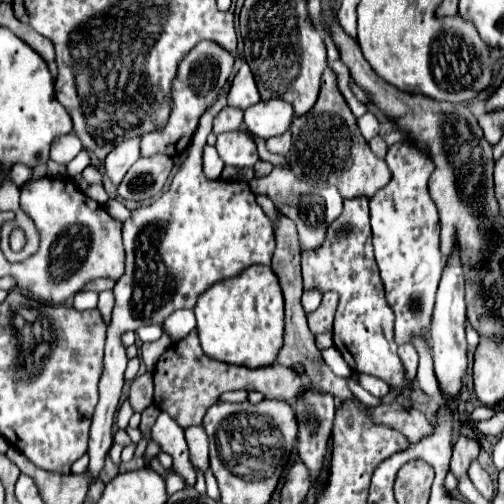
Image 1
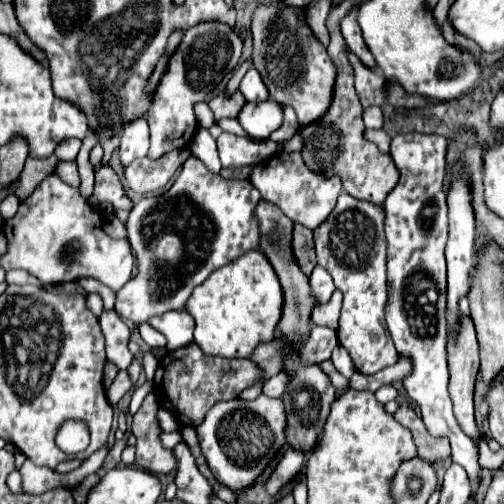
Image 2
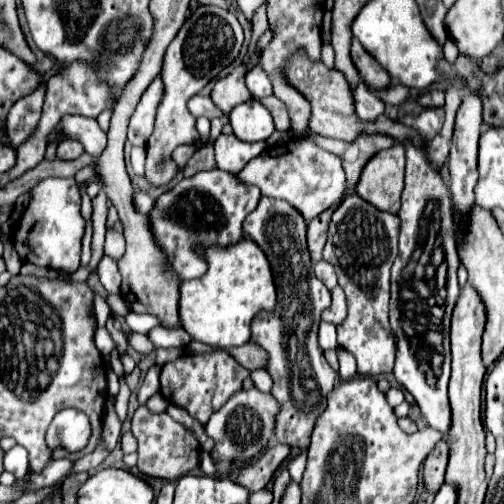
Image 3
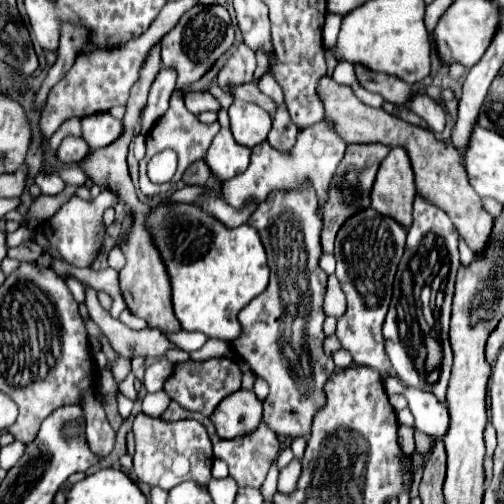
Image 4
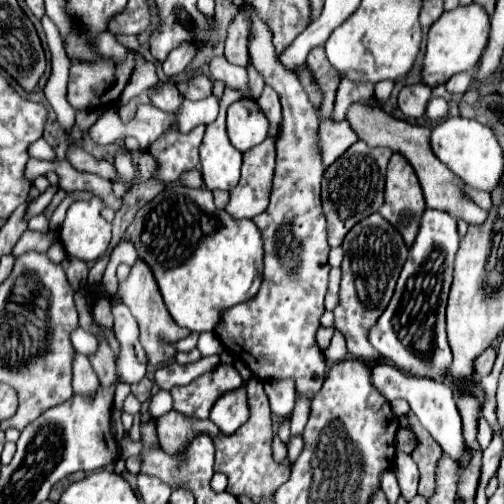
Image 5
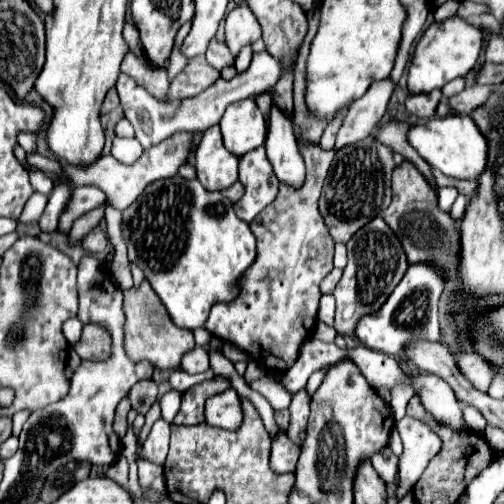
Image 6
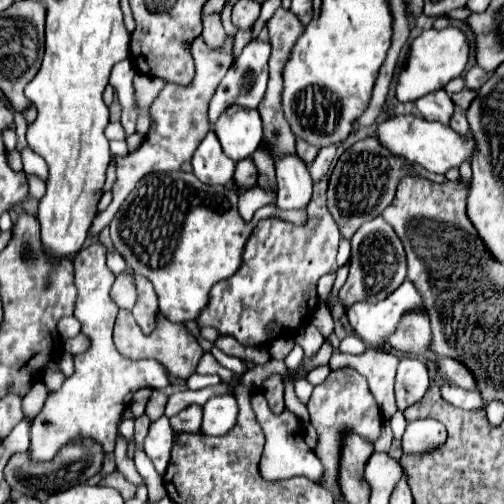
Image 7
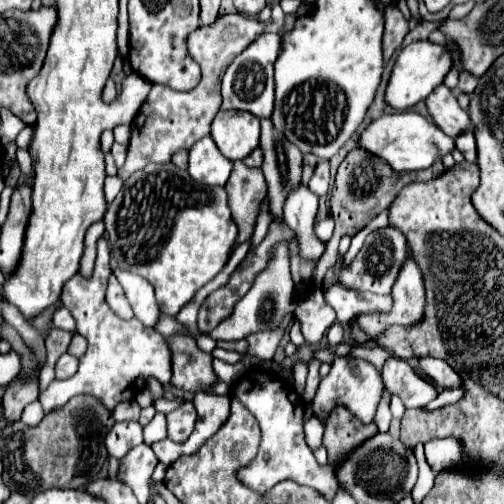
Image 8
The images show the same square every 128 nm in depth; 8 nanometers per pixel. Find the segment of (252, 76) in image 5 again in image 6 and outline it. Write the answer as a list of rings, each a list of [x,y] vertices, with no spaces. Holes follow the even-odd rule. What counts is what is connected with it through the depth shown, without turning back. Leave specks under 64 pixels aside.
[[[265,92],[264,94],[261,94],[258,96],[258,98],[255,98],[256,105],[258,106],[259,110],[263,113],[263,116],[266,121],[266,127],[268,129],[269,127],[269,114],[270,114],[270,107],[272,103],[272,99],[269,92]]]

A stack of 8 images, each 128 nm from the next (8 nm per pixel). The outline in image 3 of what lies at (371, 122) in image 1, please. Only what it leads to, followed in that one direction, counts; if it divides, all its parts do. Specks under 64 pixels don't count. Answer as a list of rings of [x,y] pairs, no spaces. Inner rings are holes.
[[[362,80],[354,88],[354,100],[356,100],[356,112],[362,120],[372,120],[374,116],[380,116],[380,112],[384,112],[384,102],[372,92],[368,92]]]

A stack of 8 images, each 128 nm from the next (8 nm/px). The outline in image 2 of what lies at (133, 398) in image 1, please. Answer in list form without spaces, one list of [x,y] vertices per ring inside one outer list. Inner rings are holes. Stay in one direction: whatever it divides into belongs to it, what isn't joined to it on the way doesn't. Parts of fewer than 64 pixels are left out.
[[[146,396],[140,410],[132,416],[132,434],[136,436],[136,464],[152,474],[168,474],[176,468],[176,456],[160,442],[156,396]]]

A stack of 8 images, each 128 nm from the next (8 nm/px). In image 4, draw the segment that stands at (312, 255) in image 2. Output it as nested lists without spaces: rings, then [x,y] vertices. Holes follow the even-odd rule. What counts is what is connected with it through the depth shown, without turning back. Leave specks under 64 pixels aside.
[[[348,144],[346,154],[336,170],[336,176],[332,178],[332,184],[328,186],[328,200],[322,208],[324,216],[324,230],[322,230],[322,250],[332,252],[336,232],[340,230],[340,224],[348,220],[348,216],[354,216],[362,208],[370,208],[370,192],[372,184],[376,180],[376,172],[382,164],[382,160],[388,156],[390,148],[384,144]]]

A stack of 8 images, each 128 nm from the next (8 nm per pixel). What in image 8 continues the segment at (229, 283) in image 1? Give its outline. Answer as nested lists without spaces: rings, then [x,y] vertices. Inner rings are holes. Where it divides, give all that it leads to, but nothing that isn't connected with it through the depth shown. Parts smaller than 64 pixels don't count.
[[[172,162],[148,164],[140,172],[134,172],[124,182],[114,202],[108,204],[104,226],[116,266],[146,278],[154,286],[158,306],[166,316],[176,316],[182,306],[226,266],[230,248],[238,236],[238,226],[232,220],[224,188],[196,184],[186,170],[176,168]],[[328,216],[325,220],[320,222],[316,221],[314,224],[314,230],[318,238],[320,238],[320,240],[322,240],[324,243],[331,239],[334,228],[335,222],[331,216]]]

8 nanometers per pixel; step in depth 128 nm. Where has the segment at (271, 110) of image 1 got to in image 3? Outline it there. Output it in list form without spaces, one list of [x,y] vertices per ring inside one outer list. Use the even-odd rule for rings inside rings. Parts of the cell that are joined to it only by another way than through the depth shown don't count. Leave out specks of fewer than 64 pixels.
[[[248,100],[238,104],[230,114],[230,124],[234,128],[236,138],[244,142],[260,142],[268,140],[274,132],[274,120],[266,106],[256,100]]]

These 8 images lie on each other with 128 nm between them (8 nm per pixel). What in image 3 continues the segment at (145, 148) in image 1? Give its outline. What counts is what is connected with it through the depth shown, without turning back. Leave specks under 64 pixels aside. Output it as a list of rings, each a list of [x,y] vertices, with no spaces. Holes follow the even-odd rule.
[[[204,4],[204,6],[198,6],[190,14],[190,18],[178,30],[176,38],[166,48],[164,66],[162,66],[162,74],[160,74],[164,80],[166,92],[158,106],[156,126],[154,126],[154,132],[152,132],[152,136],[148,140],[148,148],[146,148],[148,156],[146,156],[144,178],[150,182],[150,186],[156,186],[156,188],[166,186],[180,172],[180,168],[176,168],[176,164],[170,160],[170,154],[176,146],[200,144],[200,136],[196,130],[196,118],[188,112],[186,102],[194,94],[202,92],[208,86],[208,82],[220,74],[220,70],[224,70],[226,66],[230,66],[236,60],[236,56],[240,54],[242,42],[244,42],[242,26],[236,20],[236,16],[224,8]],[[160,162],[164,162],[162,170],[158,170]]]

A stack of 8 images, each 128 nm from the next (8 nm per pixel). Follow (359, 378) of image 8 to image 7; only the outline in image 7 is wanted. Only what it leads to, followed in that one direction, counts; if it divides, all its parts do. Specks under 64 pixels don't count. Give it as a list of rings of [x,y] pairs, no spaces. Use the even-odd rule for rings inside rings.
[[[352,368],[332,370],[322,384],[314,386],[314,392],[312,392],[306,408],[310,412],[312,426],[318,430],[316,456],[322,460],[322,464],[326,468],[324,480],[320,484],[336,496],[336,494],[340,494],[340,490],[338,490],[338,460],[340,460],[342,436],[344,436],[344,432],[356,432],[374,442],[380,436],[380,426],[382,426],[380,408],[368,388],[366,378]]]

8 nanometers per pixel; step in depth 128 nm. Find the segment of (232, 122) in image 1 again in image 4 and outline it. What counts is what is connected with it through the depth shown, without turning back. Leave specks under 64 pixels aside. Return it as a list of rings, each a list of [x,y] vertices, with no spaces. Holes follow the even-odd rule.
[[[240,44],[234,54],[228,58],[224,68],[218,72],[218,84],[224,92],[228,92],[228,84],[244,84],[250,82],[256,68],[256,56],[252,56],[252,50],[244,44]]]

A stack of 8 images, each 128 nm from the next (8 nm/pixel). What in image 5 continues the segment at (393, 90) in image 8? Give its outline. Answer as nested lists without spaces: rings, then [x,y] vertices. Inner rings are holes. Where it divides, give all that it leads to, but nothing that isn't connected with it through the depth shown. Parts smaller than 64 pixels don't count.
[[[476,4],[458,6],[450,12],[444,12],[440,20],[436,20],[428,30],[426,54],[422,64],[422,82],[434,88],[438,84],[446,84],[458,72],[472,70],[488,44],[488,32],[490,32],[490,18],[484,12],[484,8]]]

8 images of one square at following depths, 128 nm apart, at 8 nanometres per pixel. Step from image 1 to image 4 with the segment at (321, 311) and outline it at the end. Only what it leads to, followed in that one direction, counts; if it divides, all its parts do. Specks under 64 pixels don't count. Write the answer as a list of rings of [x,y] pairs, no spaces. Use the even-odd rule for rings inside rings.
[[[336,274],[328,276],[328,290],[326,290],[326,300],[324,300],[324,312],[326,316],[334,316],[340,318],[346,312],[346,298],[344,292],[338,284]]]

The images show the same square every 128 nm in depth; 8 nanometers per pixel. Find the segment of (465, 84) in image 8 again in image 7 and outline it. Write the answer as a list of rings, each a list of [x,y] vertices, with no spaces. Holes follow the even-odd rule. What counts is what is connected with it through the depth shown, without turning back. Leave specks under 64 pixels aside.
[[[472,66],[472,68],[466,72],[466,76],[464,76],[466,88],[470,88],[470,90],[478,90],[478,88],[486,82],[486,76],[490,76],[490,74],[486,74],[482,68]]]

